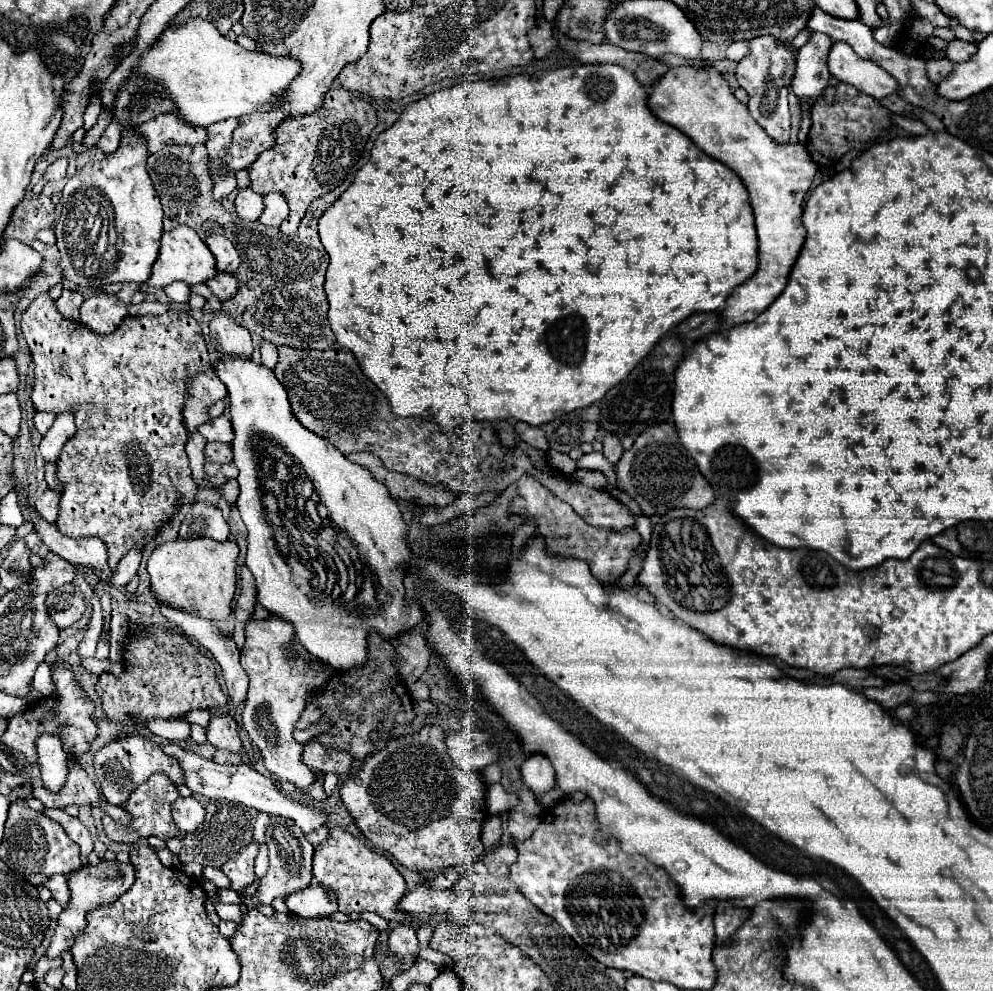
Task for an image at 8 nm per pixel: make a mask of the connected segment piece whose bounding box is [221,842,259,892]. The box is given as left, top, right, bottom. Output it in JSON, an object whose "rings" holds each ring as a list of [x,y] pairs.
{"rings":[[[251,842],[243,852],[239,852],[235,858],[223,864],[223,874],[229,876],[231,880],[231,888],[235,892],[241,892],[245,888],[245,884],[249,886],[255,880],[255,872],[253,872],[253,860],[259,852],[259,844]]]}

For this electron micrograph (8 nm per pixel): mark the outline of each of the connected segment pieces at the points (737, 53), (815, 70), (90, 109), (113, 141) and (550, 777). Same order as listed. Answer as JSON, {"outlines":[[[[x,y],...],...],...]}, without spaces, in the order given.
{"outlines":[[[[733,42],[727,48],[727,58],[733,62],[739,62],[741,58],[745,58],[749,54],[749,42]]],[[[813,32],[803,48],[797,52],[797,68],[791,80],[791,88],[797,94],[803,108],[811,110],[815,100],[827,88],[831,78],[827,70],[827,56],[831,50],[831,38],[821,32]]],[[[94,95],[91,97],[88,107],[85,109],[83,120],[84,130],[90,130],[97,122],[97,119],[101,113],[102,101],[100,95]]],[[[113,122],[113,124],[109,124],[107,126],[107,130],[105,130],[105,134],[101,136],[101,140],[97,142],[97,150],[101,150],[103,154],[113,154],[115,150],[117,150],[117,146],[119,146],[119,142],[121,142],[121,130],[119,130],[119,126],[117,126],[117,122]]],[[[531,754],[521,766],[521,774],[525,784],[533,790],[535,796],[555,788],[555,770],[551,762],[543,754]]]]}

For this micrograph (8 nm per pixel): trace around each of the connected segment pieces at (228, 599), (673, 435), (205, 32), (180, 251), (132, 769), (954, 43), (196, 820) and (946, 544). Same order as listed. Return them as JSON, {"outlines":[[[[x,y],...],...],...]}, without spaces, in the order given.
{"outlines":[[[[179,538],[175,542],[165,542],[153,550],[147,564],[151,592],[159,604],[163,602],[207,620],[225,620],[233,610],[231,604],[237,590],[237,556],[239,546],[233,540],[217,542],[213,538]]],[[[657,424],[637,436],[631,450],[623,454],[615,466],[617,482],[623,492],[627,492],[647,516],[665,514],[673,508],[707,508],[715,502],[715,492],[711,484],[699,472],[691,454],[679,442],[675,424]]],[[[189,18],[179,26],[165,26],[165,30],[157,36],[149,50],[141,52],[137,64],[133,66],[133,76],[141,76],[145,82],[157,82],[163,86],[163,94],[173,100],[175,110],[181,120],[191,126],[207,128],[213,122],[221,122],[225,118],[239,118],[243,114],[253,112],[269,112],[271,106],[277,104],[279,94],[287,90],[291,80],[299,74],[299,62],[291,58],[273,58],[261,52],[243,50],[237,42],[227,40],[217,32],[217,28],[203,18]]],[[[177,226],[171,232],[165,232],[161,238],[161,250],[159,250],[159,258],[155,260],[153,268],[151,268],[151,276],[145,284],[145,288],[139,288],[133,294],[133,304],[143,302],[147,296],[147,288],[165,288],[167,284],[181,280],[181,282],[189,282],[189,286],[193,284],[205,284],[207,280],[217,276],[217,268],[215,268],[215,258],[211,254],[211,250],[205,246],[205,242],[197,236],[195,230],[191,230],[189,226]]],[[[135,732],[133,736],[129,736],[125,740],[119,740],[119,742],[113,740],[105,748],[101,748],[93,758],[93,768],[95,768],[97,782],[101,786],[103,796],[107,798],[109,804],[115,804],[115,806],[123,806],[127,802],[129,794],[141,782],[145,782],[145,778],[149,778],[155,772],[163,772],[173,782],[185,784],[185,776],[181,774],[181,766],[177,764],[177,760],[169,758],[167,754],[163,754],[161,748],[147,734],[139,734],[139,732]]],[[[951,40],[945,48],[945,56],[951,62],[967,62],[975,52],[977,52],[977,44],[963,40]]],[[[181,796],[173,804],[173,818],[175,818],[179,830],[193,832],[205,820],[205,808],[197,798],[193,798],[193,796],[183,798]]],[[[953,528],[937,534],[937,536],[933,538],[933,542],[935,542],[937,546],[949,550],[951,554],[959,554],[959,556],[961,556],[961,550],[963,550],[963,548],[961,548],[961,544],[959,544],[957,538],[955,538],[955,530],[953,530]]]]}

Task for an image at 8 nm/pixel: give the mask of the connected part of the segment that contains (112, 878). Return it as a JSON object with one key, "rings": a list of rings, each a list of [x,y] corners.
{"rings":[[[101,860],[101,864],[97,864],[97,866],[85,864],[83,868],[79,868],[75,872],[69,872],[67,874],[67,884],[69,884],[69,892],[71,892],[69,904],[67,904],[67,908],[63,908],[63,912],[57,918],[57,930],[55,930],[53,940],[47,948],[47,956],[57,958],[61,952],[69,950],[73,946],[75,938],[85,928],[87,912],[95,910],[97,906],[113,904],[123,892],[127,892],[131,888],[133,880],[135,880],[135,868],[131,864],[119,864],[119,860],[113,860],[113,862]]]}

